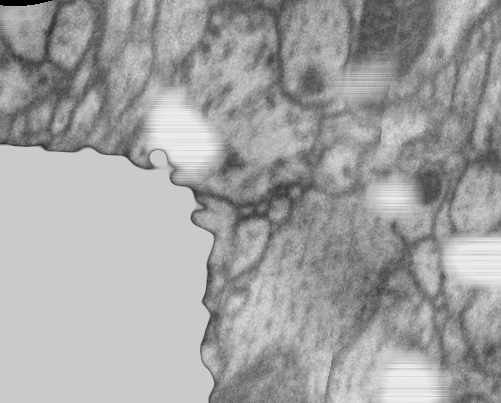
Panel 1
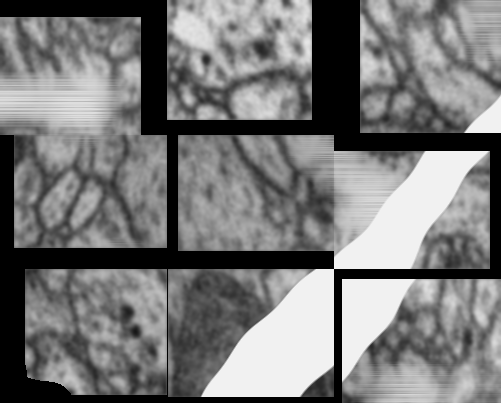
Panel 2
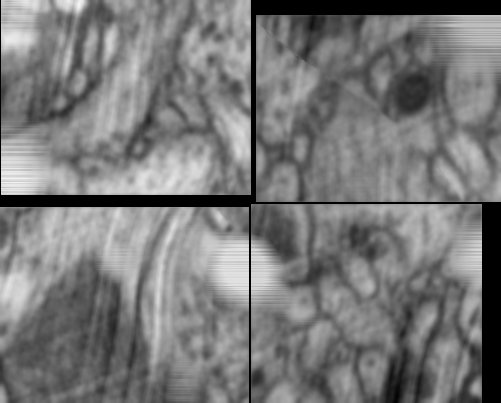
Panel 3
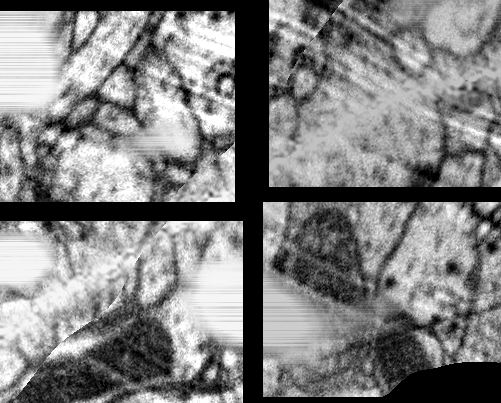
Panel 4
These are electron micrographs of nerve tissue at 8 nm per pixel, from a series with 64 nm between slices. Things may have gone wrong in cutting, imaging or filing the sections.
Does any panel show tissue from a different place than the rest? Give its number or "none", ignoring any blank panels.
none

